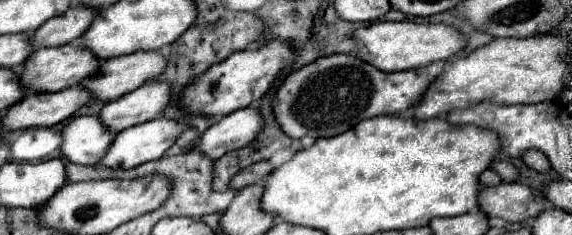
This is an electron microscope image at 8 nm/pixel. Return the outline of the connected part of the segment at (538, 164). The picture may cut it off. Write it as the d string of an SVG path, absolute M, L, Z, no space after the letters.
M529 150L529 152L525 152L525 154L521 156L521 160L523 160L529 168L539 170L539 172L545 172L545 170L551 168L551 166L549 166L549 160L545 158L545 154L539 154L539 150Z

